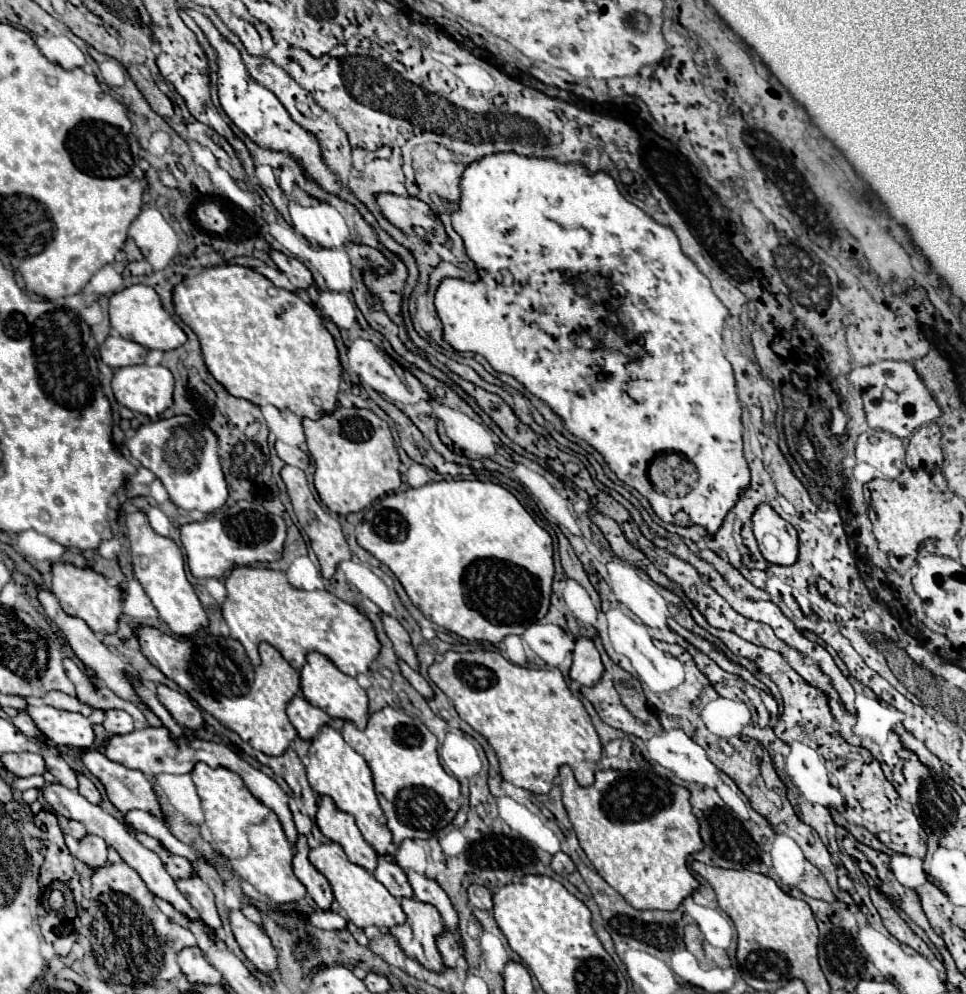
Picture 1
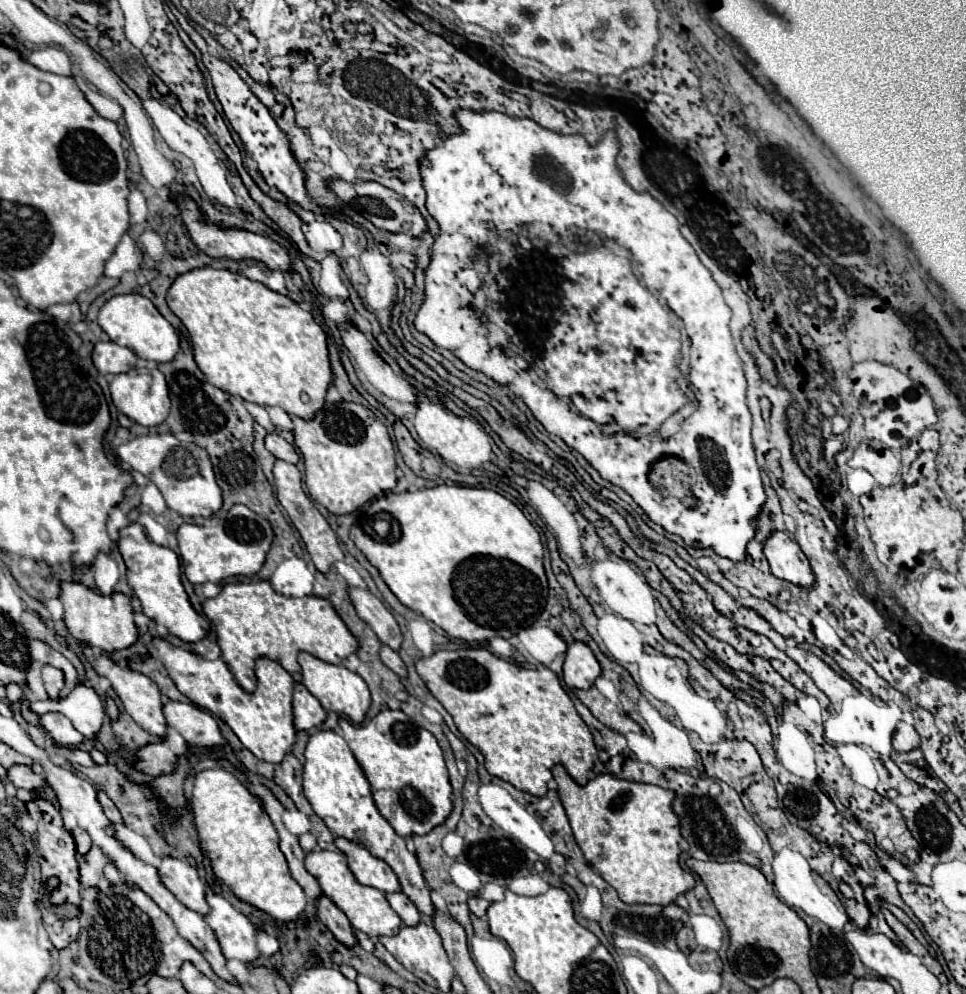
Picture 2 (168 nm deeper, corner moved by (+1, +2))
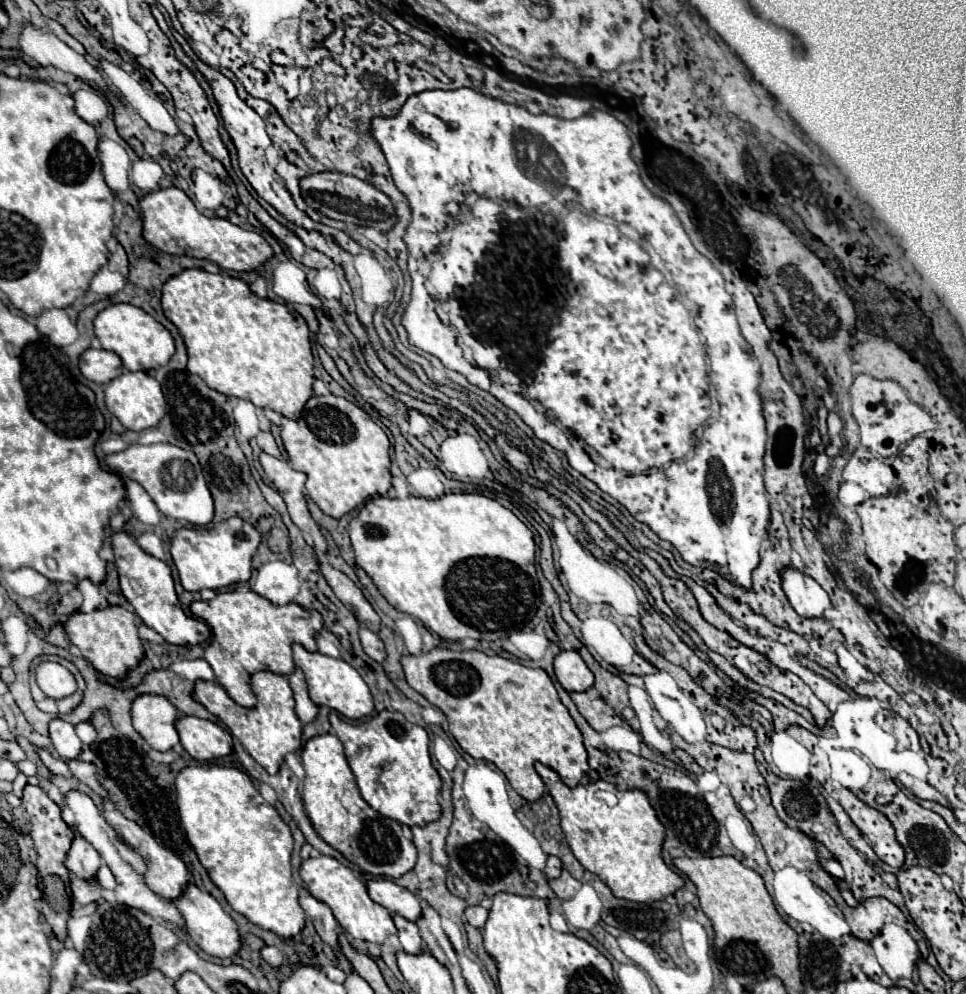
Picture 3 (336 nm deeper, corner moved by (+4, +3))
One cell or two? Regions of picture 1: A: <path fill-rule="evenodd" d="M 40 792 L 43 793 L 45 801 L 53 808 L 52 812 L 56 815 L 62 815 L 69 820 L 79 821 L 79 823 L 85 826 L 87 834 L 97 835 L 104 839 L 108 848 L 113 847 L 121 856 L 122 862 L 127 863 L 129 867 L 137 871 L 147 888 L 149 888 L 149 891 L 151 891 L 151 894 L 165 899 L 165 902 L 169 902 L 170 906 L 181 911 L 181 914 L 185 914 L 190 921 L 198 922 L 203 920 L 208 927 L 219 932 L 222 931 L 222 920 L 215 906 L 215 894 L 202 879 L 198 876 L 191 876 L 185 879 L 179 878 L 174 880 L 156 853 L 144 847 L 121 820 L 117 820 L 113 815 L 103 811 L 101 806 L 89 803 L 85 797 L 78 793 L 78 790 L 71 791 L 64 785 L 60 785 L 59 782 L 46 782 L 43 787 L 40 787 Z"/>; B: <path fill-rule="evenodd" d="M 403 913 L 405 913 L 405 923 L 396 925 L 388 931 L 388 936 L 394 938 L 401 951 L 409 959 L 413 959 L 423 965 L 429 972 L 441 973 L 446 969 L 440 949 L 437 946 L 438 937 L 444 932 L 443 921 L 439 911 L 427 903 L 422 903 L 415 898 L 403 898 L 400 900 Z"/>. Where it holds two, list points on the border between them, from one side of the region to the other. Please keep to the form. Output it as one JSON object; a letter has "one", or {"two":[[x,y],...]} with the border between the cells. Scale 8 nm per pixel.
{"A":{"two":[[176,880],[176,888],[199,915],[200,919]]},"B":"one"}

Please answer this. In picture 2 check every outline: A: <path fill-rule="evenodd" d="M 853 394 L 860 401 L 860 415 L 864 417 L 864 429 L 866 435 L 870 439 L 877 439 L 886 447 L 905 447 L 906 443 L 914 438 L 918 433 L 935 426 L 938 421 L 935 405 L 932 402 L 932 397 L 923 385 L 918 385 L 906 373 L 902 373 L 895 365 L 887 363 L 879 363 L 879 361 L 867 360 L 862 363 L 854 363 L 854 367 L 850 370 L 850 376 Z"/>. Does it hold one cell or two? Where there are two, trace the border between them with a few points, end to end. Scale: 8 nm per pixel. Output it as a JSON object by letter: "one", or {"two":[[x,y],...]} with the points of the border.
{"A":"one"}

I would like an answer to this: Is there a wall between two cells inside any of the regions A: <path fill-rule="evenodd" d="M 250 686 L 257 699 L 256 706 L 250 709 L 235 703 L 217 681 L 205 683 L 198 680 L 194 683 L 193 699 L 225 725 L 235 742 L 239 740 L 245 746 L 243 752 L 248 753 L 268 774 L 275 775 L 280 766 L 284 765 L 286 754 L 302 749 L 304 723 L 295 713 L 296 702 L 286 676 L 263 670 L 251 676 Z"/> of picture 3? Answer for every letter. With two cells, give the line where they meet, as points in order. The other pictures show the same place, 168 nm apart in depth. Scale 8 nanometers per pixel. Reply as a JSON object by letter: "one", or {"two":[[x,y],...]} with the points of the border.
{"A":"one"}

